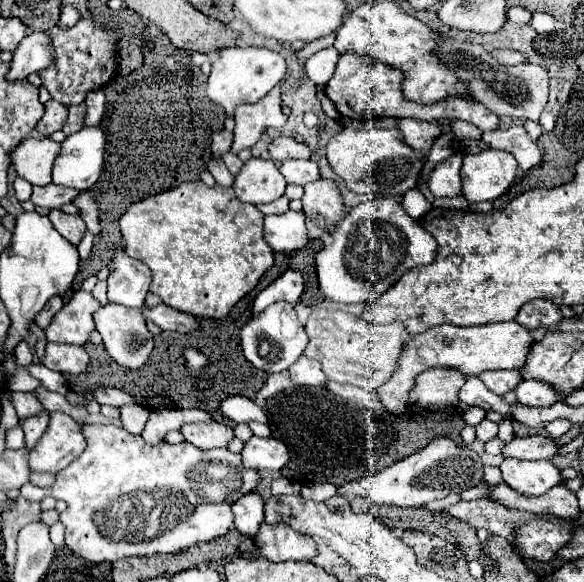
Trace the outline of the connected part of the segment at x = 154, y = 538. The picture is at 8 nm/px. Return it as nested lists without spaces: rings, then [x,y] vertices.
[[[84,423],[82,425],[82,435],[86,439],[86,449],[82,451],[82,455],[78,459],[74,459],[66,469],[62,469],[58,475],[56,475],[56,481],[54,485],[46,487],[46,489],[40,489],[40,487],[34,487],[34,485],[24,485],[20,487],[20,493],[22,497],[26,497],[28,501],[42,501],[44,497],[54,497],[54,499],[62,499],[66,501],[68,509],[60,515],[60,521],[62,525],[66,527],[66,533],[64,533],[64,543],[66,547],[74,553],[74,555],[80,555],[82,559],[90,561],[90,563],[104,563],[104,561],[118,561],[118,559],[128,559],[128,557],[152,557],[152,555],[168,555],[168,553],[178,553],[182,549],[188,549],[196,543],[204,543],[204,541],[212,541],[220,535],[226,535],[230,529],[232,529],[232,503],[236,503],[236,499],[240,499],[240,495],[246,495],[248,491],[256,491],[256,487],[260,485],[260,479],[262,475],[256,473],[256,471],[248,471],[246,467],[242,467],[242,459],[238,453],[232,453],[228,449],[198,449],[198,447],[192,447],[192,443],[180,443],[180,445],[170,445],[166,441],[160,441],[158,445],[148,445],[144,443],[144,439],[140,435],[130,435],[126,429],[122,427],[116,427],[116,425],[90,425],[90,423]]]

